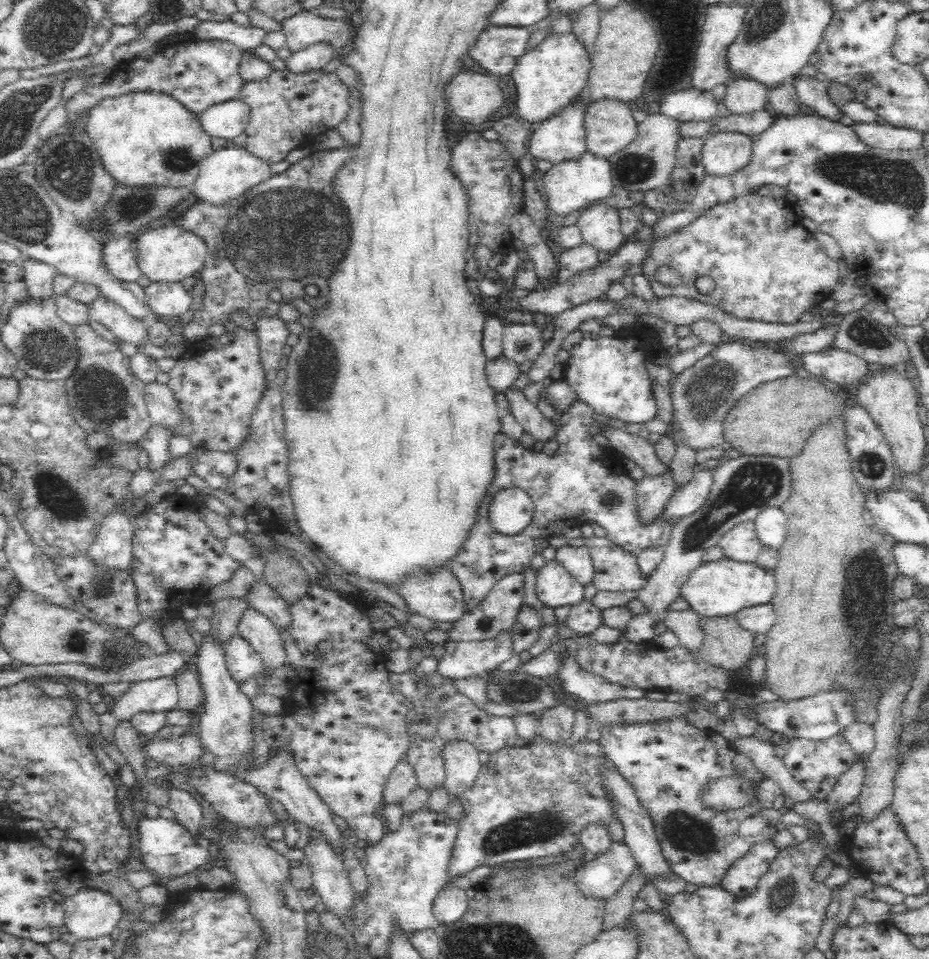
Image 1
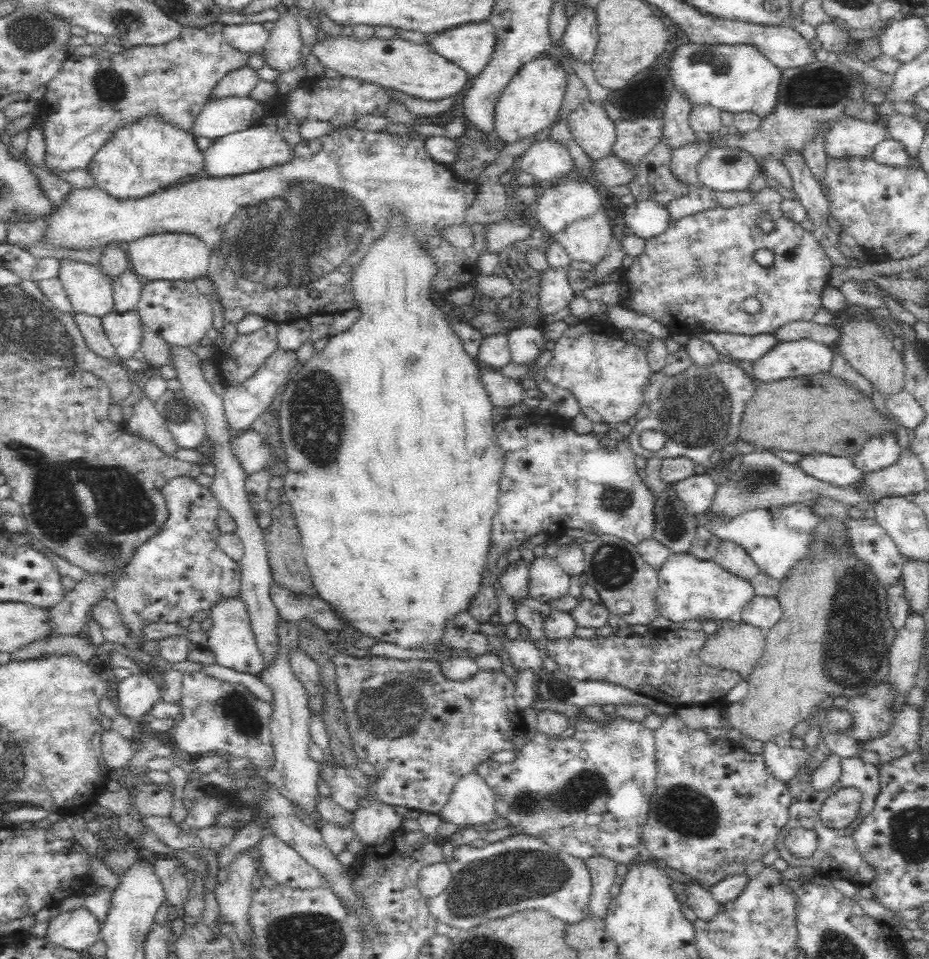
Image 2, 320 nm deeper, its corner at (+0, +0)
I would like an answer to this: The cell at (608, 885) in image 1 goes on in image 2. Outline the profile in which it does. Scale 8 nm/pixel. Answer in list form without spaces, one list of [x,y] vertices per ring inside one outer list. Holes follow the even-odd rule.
[[[513,834],[504,840],[488,842],[482,848],[456,842],[452,859],[448,858],[445,862],[450,865],[452,883],[440,896],[428,900],[428,905],[438,922],[449,925],[453,931],[468,930],[483,920],[505,917],[524,909],[544,908],[570,924],[592,917],[590,896],[593,884],[585,859],[556,852],[547,844],[525,834]]]

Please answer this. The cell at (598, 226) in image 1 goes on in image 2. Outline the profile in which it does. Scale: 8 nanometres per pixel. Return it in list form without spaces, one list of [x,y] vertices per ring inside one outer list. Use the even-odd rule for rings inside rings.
[[[602,206],[594,214],[575,220],[558,231],[553,238],[564,245],[572,260],[595,266],[606,256],[613,241],[612,220]]]

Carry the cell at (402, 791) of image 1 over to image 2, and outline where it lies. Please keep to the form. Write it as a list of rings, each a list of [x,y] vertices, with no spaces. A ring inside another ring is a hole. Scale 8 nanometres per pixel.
[[[377,796],[353,814],[352,831],[356,833],[357,840],[364,845],[382,842],[394,831],[402,828],[402,816],[398,814],[396,806],[379,800]]]

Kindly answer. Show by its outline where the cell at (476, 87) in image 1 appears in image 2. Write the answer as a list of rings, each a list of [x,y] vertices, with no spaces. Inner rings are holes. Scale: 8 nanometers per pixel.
[[[330,35],[324,40],[316,39],[311,53],[316,56],[329,74],[334,72],[358,79],[364,83],[374,83],[376,86],[400,91],[409,94],[411,97],[422,98],[422,100],[444,100],[444,98],[456,96],[466,88],[468,80],[472,79],[471,74],[434,52],[429,45],[420,45],[401,38],[392,37],[385,40],[373,35],[370,40],[354,40],[351,36],[339,35],[333,37]]]

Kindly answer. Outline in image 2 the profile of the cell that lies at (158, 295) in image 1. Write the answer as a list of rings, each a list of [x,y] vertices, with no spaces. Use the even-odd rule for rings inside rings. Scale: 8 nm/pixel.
[[[158,280],[144,282],[137,304],[142,327],[156,332],[168,345],[197,346],[213,328],[209,296],[202,294],[192,281]]]

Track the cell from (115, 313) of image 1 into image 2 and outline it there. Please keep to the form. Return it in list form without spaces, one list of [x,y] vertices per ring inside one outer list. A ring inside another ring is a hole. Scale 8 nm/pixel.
[[[66,258],[60,262],[58,278],[71,301],[72,311],[102,318],[113,312],[113,286],[98,265]]]

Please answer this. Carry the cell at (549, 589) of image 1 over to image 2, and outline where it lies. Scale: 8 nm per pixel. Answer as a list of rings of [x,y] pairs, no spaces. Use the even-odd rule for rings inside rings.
[[[536,557],[529,564],[529,594],[540,603],[549,603],[568,595],[570,576],[554,558]]]

